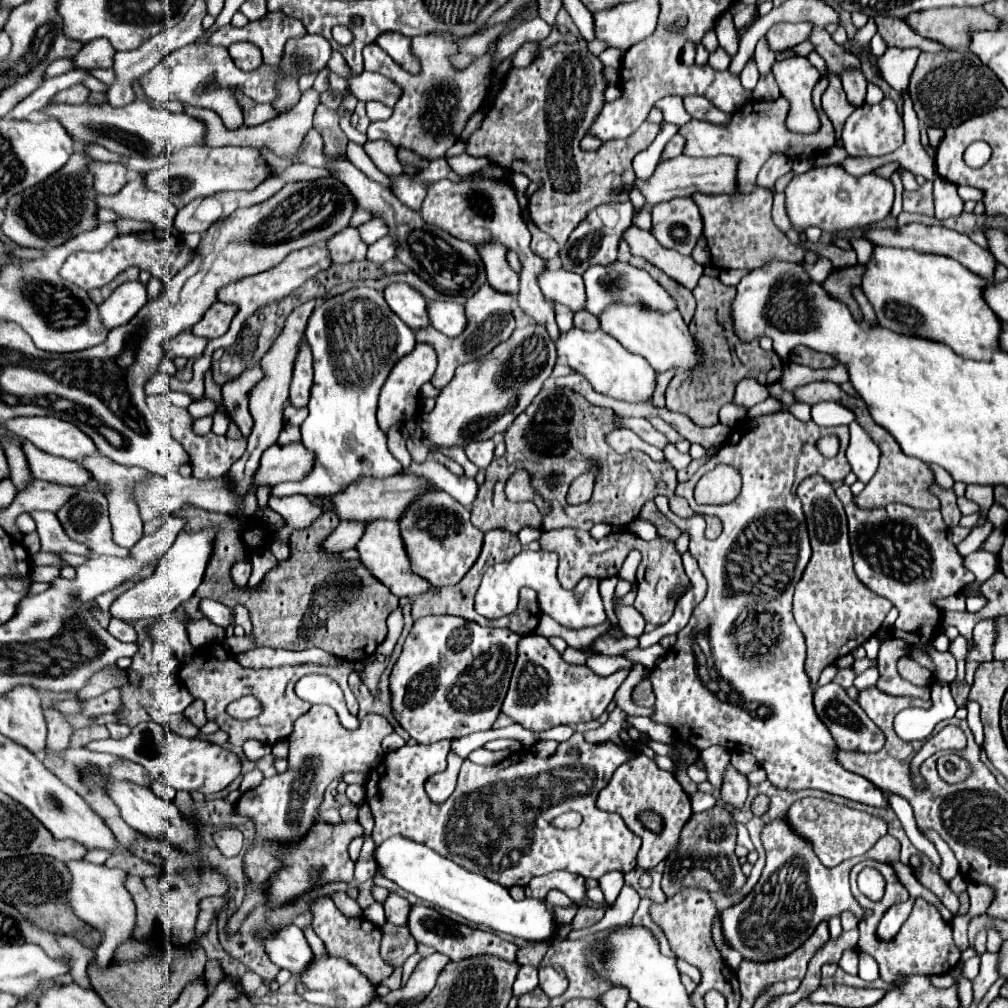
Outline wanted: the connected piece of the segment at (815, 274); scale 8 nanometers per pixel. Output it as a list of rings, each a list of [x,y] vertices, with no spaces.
[[[821,256],[814,265],[815,266],[806,269],[810,280],[812,280],[812,282],[822,283],[832,272],[833,265],[828,259]]]

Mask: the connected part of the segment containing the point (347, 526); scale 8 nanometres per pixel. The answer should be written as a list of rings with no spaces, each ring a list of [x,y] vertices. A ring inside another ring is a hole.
[[[340,522],[330,536],[324,538],[322,550],[328,550],[330,554],[338,554],[344,550],[354,548],[354,544],[362,538],[366,522]]]

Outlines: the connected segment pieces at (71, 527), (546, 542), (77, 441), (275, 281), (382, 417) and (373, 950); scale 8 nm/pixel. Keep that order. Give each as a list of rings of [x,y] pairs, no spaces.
[[[80,492],[74,498],[70,498],[58,512],[56,512],[64,532],[76,540],[86,544],[94,554],[104,554],[104,556],[116,556],[116,558],[128,558],[130,550],[120,548],[112,542],[112,530],[110,530],[110,520],[108,520],[108,500],[100,496],[98,492]]]
[[[558,528],[558,530],[550,530],[550,532],[542,532],[538,542],[544,546],[544,550],[556,552],[560,556],[562,586],[564,588],[574,588],[578,584],[578,580],[584,578],[584,576],[608,578],[608,576],[614,576],[614,572],[618,572],[622,568],[622,562],[626,558],[624,544],[620,544],[622,538],[624,538],[624,534],[614,532],[614,534],[610,534],[602,540],[594,540],[590,536],[590,532],[586,532],[586,530]]]
[[[18,416],[4,426],[52,456],[80,460],[96,452],[94,442],[80,428],[54,416]]]
[[[308,246],[304,250],[296,250],[296,252],[290,252],[280,264],[276,264],[274,268],[266,270],[266,272],[260,272],[256,276],[248,276],[244,280],[238,280],[236,284],[228,284],[220,290],[218,294],[218,302],[224,302],[224,304],[234,304],[238,306],[238,312],[232,320],[232,328],[222,336],[218,338],[218,342],[224,346],[224,344],[232,344],[242,328],[242,324],[246,322],[248,316],[254,314],[254,310],[270,304],[270,302],[276,302],[276,300],[282,300],[284,296],[292,294],[300,284],[304,284],[308,278],[312,278],[314,274],[326,270],[330,266],[330,256],[328,256],[328,250],[324,246]]]
[[[420,342],[414,346],[414,350],[408,356],[402,356],[394,364],[392,374],[388,374],[378,400],[378,424],[384,432],[388,432],[388,428],[396,422],[406,422],[418,416],[418,390],[422,384],[430,382],[434,372],[436,372],[436,352],[432,346]]]
[[[316,898],[310,904],[310,912],[312,912],[312,928],[322,938],[326,950],[332,956],[342,956],[348,962],[352,962],[368,980],[372,980],[372,984],[380,984],[382,980],[386,980],[394,972],[394,968],[380,958],[382,930],[376,924],[372,924],[366,918],[350,918],[350,916],[344,916],[334,906],[334,902],[330,898]]]

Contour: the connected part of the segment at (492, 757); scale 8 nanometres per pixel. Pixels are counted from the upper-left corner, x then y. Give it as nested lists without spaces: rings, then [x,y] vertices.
[[[474,750],[468,754],[468,760],[474,764],[482,764],[482,766],[494,766],[498,762],[502,762],[510,752],[508,750],[500,750],[500,752],[490,752],[490,750]]]

